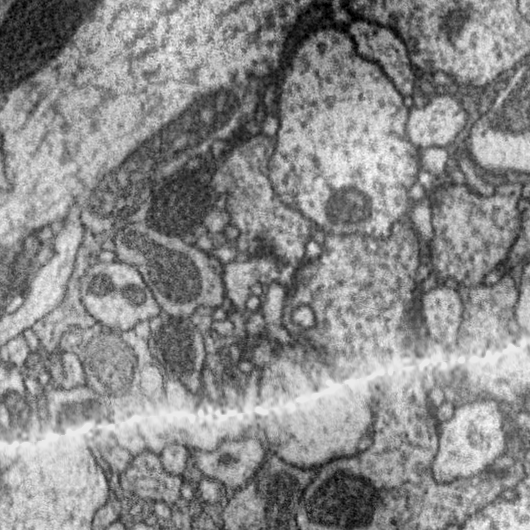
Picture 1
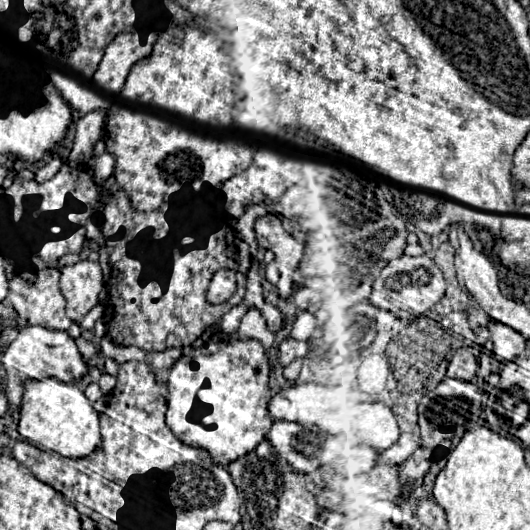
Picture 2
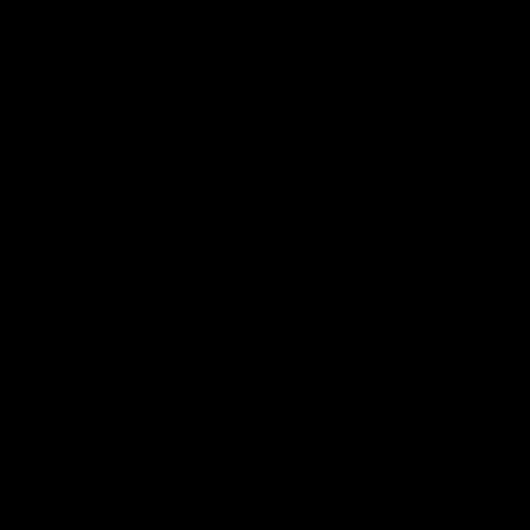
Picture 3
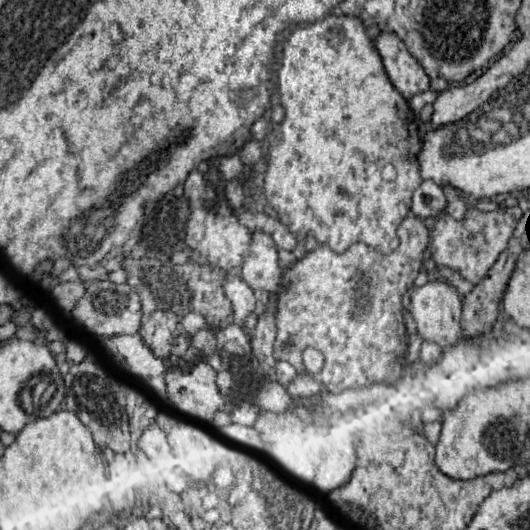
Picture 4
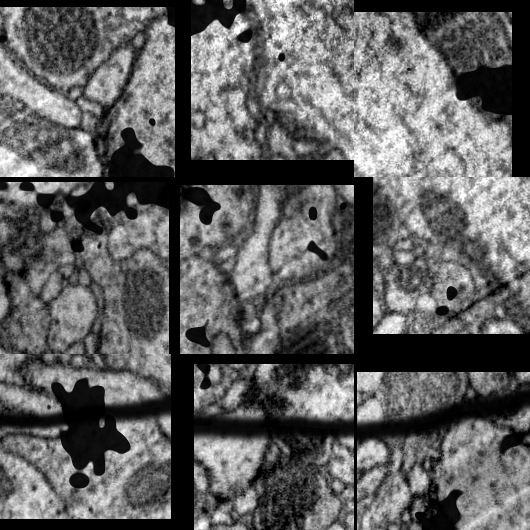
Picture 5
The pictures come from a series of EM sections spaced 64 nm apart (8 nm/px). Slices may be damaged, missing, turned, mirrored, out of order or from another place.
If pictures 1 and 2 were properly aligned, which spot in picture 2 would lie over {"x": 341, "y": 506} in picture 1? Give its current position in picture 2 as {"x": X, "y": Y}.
{"x": 197, "y": 493}

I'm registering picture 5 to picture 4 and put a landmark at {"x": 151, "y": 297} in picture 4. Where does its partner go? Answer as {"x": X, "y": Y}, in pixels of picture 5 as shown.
{"x": 377, "y": 279}

